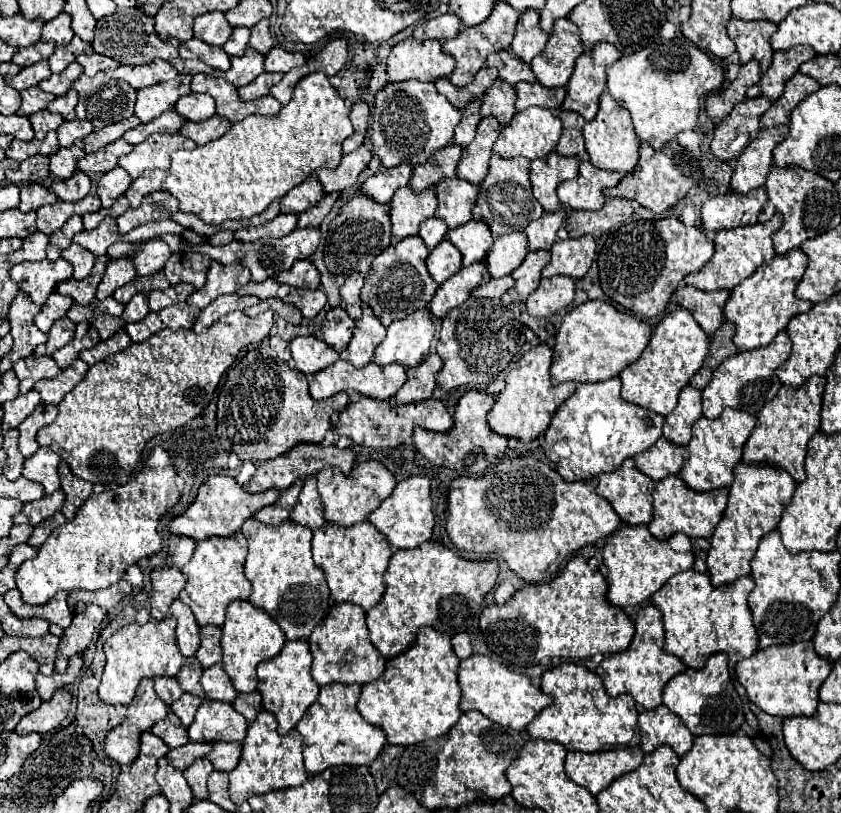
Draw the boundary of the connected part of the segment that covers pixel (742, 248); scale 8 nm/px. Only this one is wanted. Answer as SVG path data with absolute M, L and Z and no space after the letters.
M774 214L772 220L764 222L764 224L754 224L754 226L740 226L734 230L720 230L714 236L714 244L716 244L716 252L712 256L712 260L708 260L700 270L688 274L684 280L686 284L706 290L706 292L714 292L720 288L732 290L734 286L738 286L744 278L748 278L758 266L762 266L764 262L770 262L774 258L774 246L772 246L772 234L782 226L782 218L780 214Z

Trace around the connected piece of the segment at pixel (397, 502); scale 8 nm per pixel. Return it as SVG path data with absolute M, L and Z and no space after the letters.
M410 476L396 484L394 492L368 516L368 520L376 526L378 532L386 536L386 540L396 548L418 548L422 542L430 540L434 528L432 514L432 496L430 496L430 480L424 476Z

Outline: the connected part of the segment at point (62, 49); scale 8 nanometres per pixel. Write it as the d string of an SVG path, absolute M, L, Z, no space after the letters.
M74 36L70 44L66 44L66 46L56 46L56 50L54 50L52 58L48 58L48 62L50 62L52 72L62 72L70 62L76 60L78 54L92 54L92 52L94 52L92 44L82 42L78 36Z

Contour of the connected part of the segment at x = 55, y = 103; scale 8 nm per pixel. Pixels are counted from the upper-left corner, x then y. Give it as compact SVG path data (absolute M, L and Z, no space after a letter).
M70 88L68 94L58 96L56 100L52 100L52 102L48 104L48 110L50 110L50 112L58 112L58 114L62 114L64 120L74 120L74 118L76 118L76 114L74 114L74 106L76 106L76 102L78 102L78 94L76 94L74 88Z

